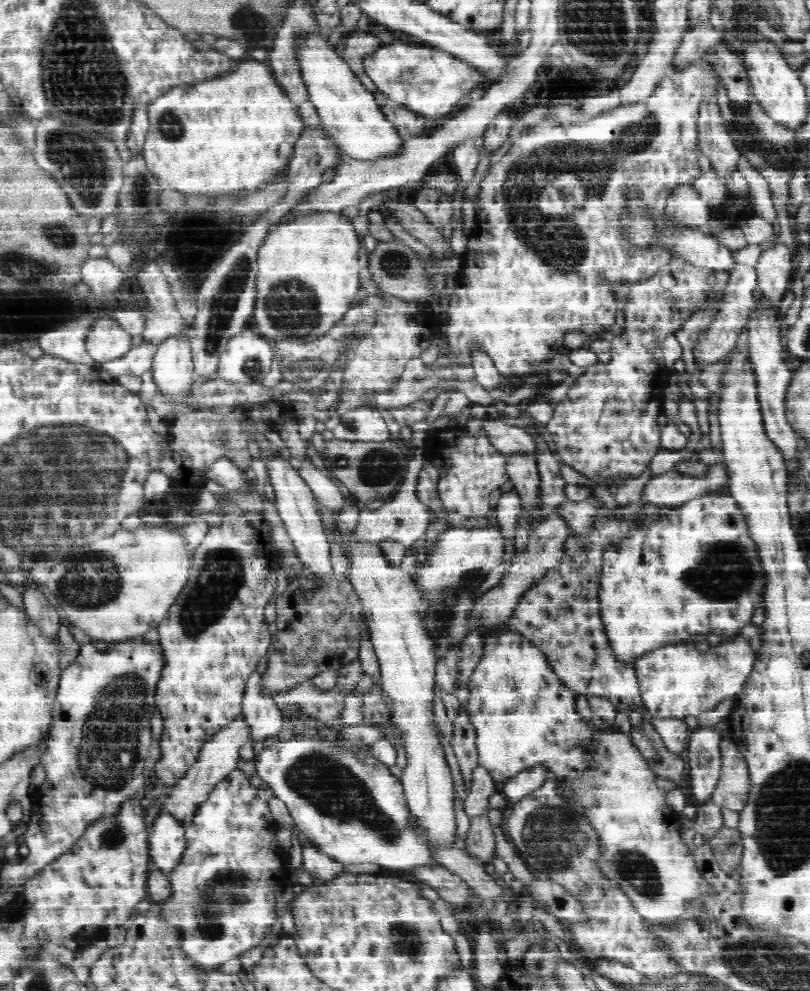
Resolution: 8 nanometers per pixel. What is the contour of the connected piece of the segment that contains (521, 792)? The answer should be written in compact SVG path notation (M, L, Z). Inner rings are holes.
M541 764L530 766L516 776L507 779L501 794L506 798L509 805L513 805L525 795L529 795L533 790L540 788L542 783L550 778L550 774L551 772L547 771L546 766Z

